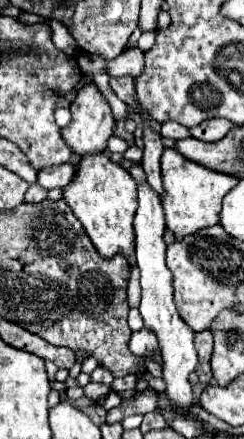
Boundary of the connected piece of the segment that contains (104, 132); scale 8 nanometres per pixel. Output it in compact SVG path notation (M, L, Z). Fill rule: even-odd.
M91 81L85 83L71 103L73 121L63 129L63 139L77 153L103 153L107 139L113 135L115 119L105 95Z

